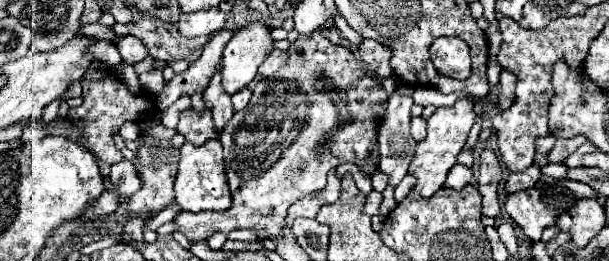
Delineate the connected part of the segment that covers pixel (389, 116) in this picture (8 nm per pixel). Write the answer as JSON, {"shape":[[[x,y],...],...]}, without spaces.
{"shape":[[[395,91],[387,103],[387,113],[379,127],[379,169],[389,175],[391,185],[399,185],[407,175],[409,161],[413,159],[413,149],[417,147],[417,141],[409,133],[411,105],[411,97],[403,97]]]}

